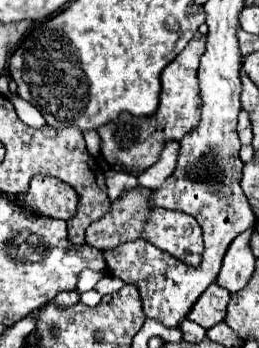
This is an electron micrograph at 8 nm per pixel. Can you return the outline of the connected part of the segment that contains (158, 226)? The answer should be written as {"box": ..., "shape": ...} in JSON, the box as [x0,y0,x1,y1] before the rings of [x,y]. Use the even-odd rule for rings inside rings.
{"box":[87,187,204,265],"shape":[[[143,187],[123,191],[123,195],[111,205],[109,213],[105,213],[99,221],[87,227],[87,243],[97,249],[113,249],[121,243],[134,241],[137,237],[143,237],[143,239],[147,237],[153,245],[177,259],[189,265],[199,265],[204,249],[201,227],[195,225],[191,215],[179,213],[179,211],[167,211],[167,209],[151,209],[147,203],[149,195],[151,191]]]}

